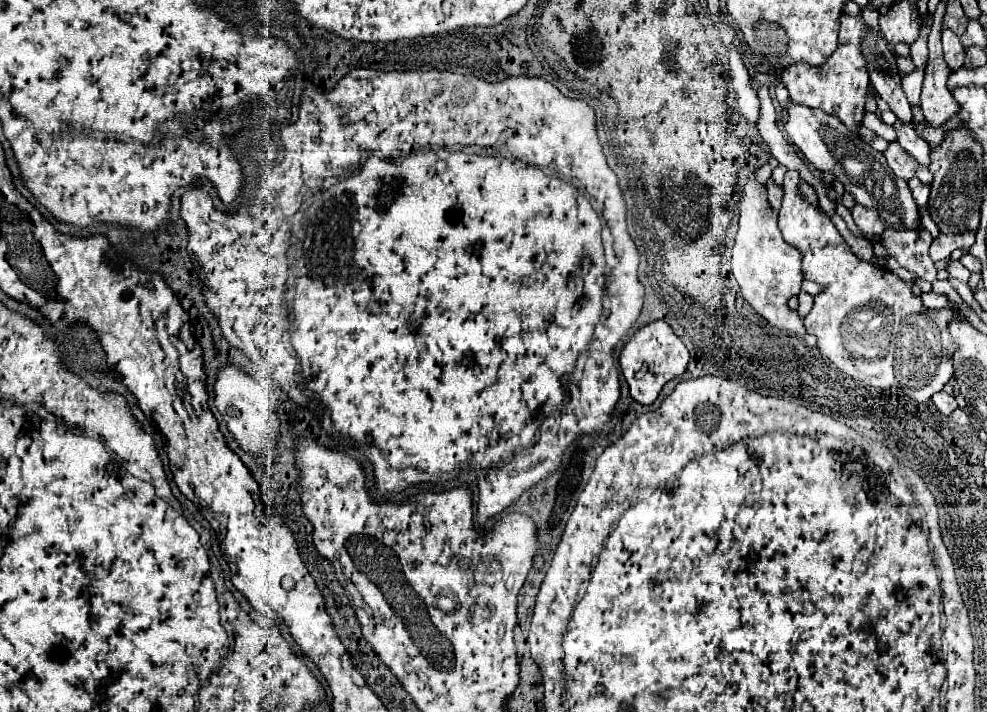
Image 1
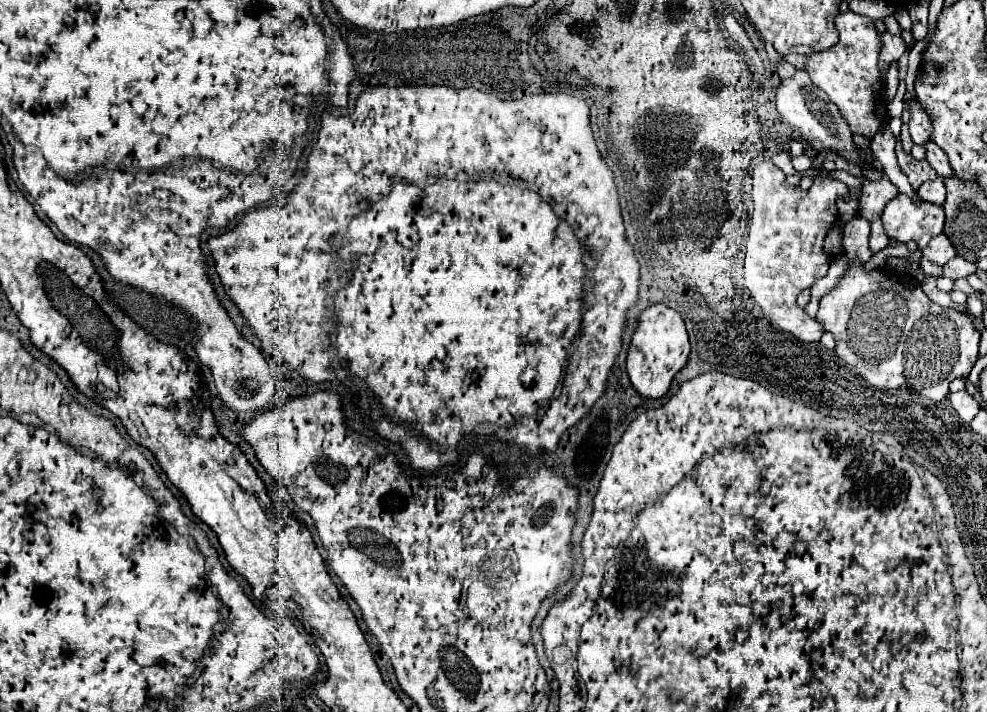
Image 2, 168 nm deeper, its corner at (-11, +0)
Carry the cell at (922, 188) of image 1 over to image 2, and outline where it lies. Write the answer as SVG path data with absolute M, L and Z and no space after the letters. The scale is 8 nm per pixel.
M937 178L933 182L925 182L919 188L919 198L925 200L925 202L943 204L945 202L945 184L943 184L943 178Z

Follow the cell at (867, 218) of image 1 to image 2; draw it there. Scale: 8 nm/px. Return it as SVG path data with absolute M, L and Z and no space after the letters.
M899 194L885 206L881 220L889 238L905 244L915 242L925 248L931 238L943 232L945 212L943 206L913 202L909 196Z

